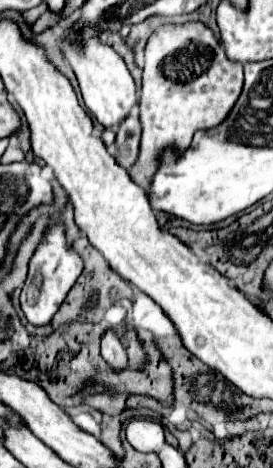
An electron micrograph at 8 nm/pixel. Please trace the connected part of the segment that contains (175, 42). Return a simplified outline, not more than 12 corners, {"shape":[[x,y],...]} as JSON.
{"shape":[[204,22],[164,24],[142,66],[132,180],[218,126],[242,64]]}

